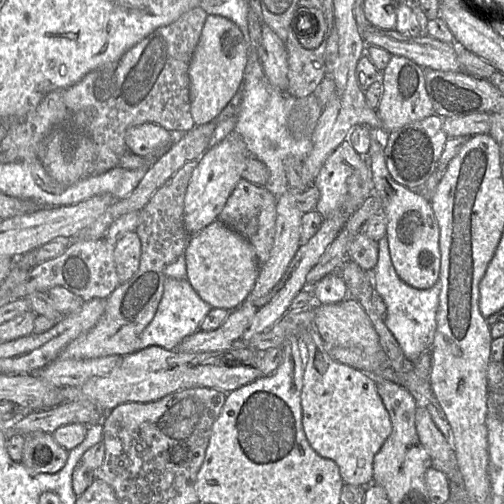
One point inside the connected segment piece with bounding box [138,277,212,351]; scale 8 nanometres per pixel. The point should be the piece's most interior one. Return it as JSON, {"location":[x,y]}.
{"location":[180,312]}

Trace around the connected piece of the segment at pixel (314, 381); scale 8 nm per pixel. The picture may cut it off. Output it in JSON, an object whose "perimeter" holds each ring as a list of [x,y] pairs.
{"perimeter":[[[315,326],[303,332],[301,339],[308,356],[301,392],[302,426],[306,439],[319,456],[338,465],[345,484],[368,486],[373,482],[374,456],[392,431],[377,383],[364,372],[332,359]]]}

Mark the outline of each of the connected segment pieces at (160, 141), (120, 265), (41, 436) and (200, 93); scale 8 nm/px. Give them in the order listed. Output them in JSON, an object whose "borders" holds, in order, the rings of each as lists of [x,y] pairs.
{"borders":[[[[144,123],[128,128],[125,142],[132,153],[153,159],[166,153],[173,144],[173,135],[158,124]]],[[[132,231],[122,237],[114,247],[114,262],[121,283],[130,280],[137,272],[141,258],[141,241]]],[[[37,431],[25,435],[25,443],[20,463],[33,472],[54,474],[65,466],[68,457],[69,451],[61,447],[51,433]]],[[[208,15],[189,66],[190,110],[195,126],[214,120],[242,87],[246,63],[247,44],[239,27],[225,17]]]]}

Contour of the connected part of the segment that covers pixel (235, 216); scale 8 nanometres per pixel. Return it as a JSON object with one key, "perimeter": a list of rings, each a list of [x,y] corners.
{"perimeter":[[[240,179],[225,203],[218,220],[232,228],[253,246],[259,265],[269,258],[273,248],[276,226],[277,198],[265,187],[255,185],[245,179]]]}

